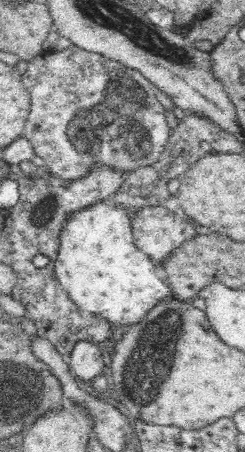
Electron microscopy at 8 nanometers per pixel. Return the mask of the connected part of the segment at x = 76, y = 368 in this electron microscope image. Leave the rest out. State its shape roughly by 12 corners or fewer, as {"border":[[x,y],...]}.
{"border":[[78,339],[66,358],[70,370],[89,383],[104,366],[100,347]]}

